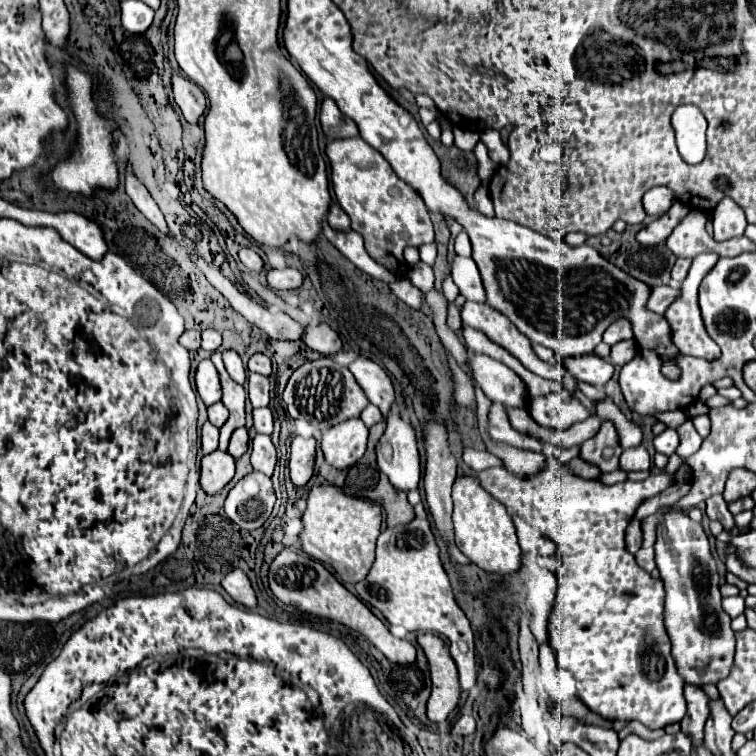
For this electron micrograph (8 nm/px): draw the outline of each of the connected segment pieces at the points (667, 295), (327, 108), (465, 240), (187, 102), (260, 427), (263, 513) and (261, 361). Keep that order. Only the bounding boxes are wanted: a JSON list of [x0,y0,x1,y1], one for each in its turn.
[[646,286,678,314],[320,98,360,138],[456,232,472,257],[172,74,206,126],[254,408,272,434],[224,472,276,530],[248,354,272,376]]

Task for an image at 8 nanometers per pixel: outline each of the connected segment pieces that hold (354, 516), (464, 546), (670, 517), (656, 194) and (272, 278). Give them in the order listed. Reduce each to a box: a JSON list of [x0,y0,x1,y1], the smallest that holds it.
[[300,484,382,584],[452,476,520,574],[656,506,734,686],[642,186,674,216],[268,268,302,290]]

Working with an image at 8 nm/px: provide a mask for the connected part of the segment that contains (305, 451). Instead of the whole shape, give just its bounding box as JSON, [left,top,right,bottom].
[288,436,316,486]

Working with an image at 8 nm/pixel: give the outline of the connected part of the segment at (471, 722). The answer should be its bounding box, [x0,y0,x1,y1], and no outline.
[454,714,476,734]

